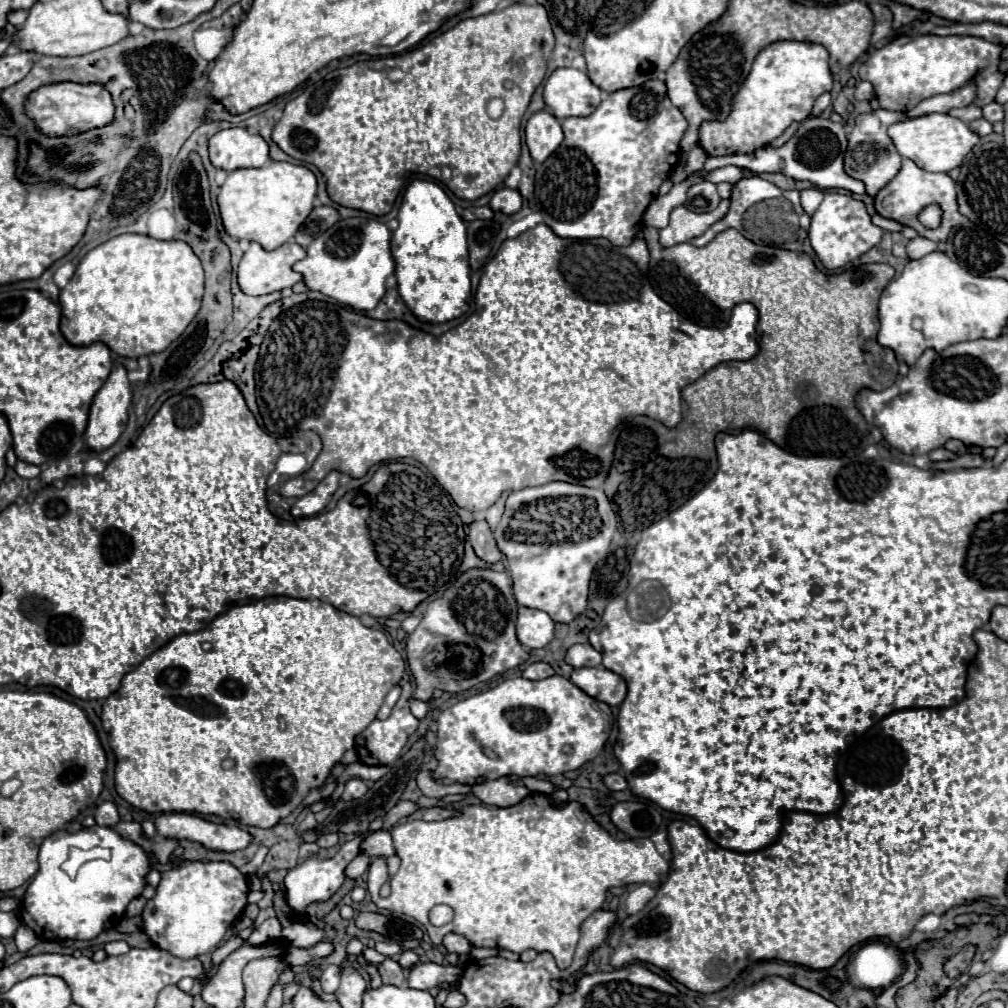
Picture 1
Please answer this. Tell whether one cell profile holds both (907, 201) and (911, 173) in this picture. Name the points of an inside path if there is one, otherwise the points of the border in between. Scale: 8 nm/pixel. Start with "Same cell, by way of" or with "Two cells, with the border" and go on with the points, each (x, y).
Same cell, by way of (912, 187)

